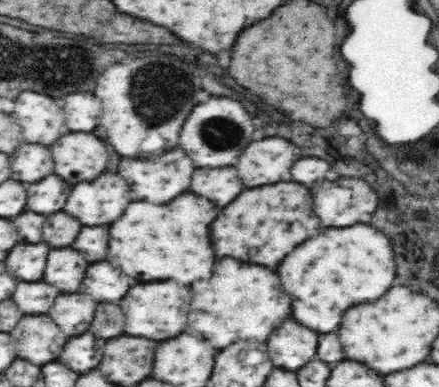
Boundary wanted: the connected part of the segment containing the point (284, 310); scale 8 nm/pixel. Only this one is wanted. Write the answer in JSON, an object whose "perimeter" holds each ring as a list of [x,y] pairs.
{"perimeter":[[[219,259],[213,277],[209,281],[195,281],[191,293],[189,329],[217,347],[229,347],[239,339],[263,343],[291,315],[291,297],[281,289],[279,277],[263,265]]]}

